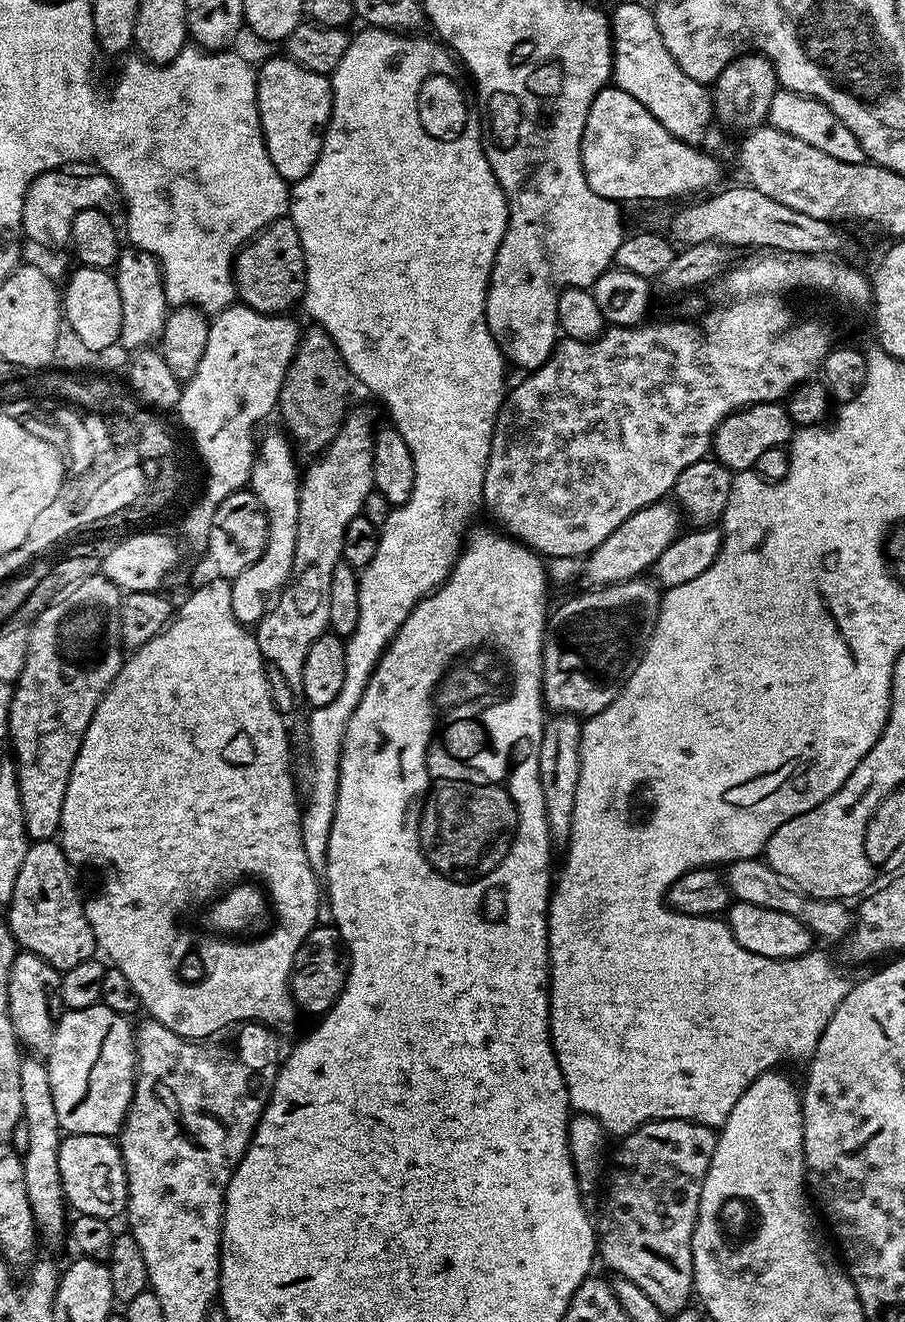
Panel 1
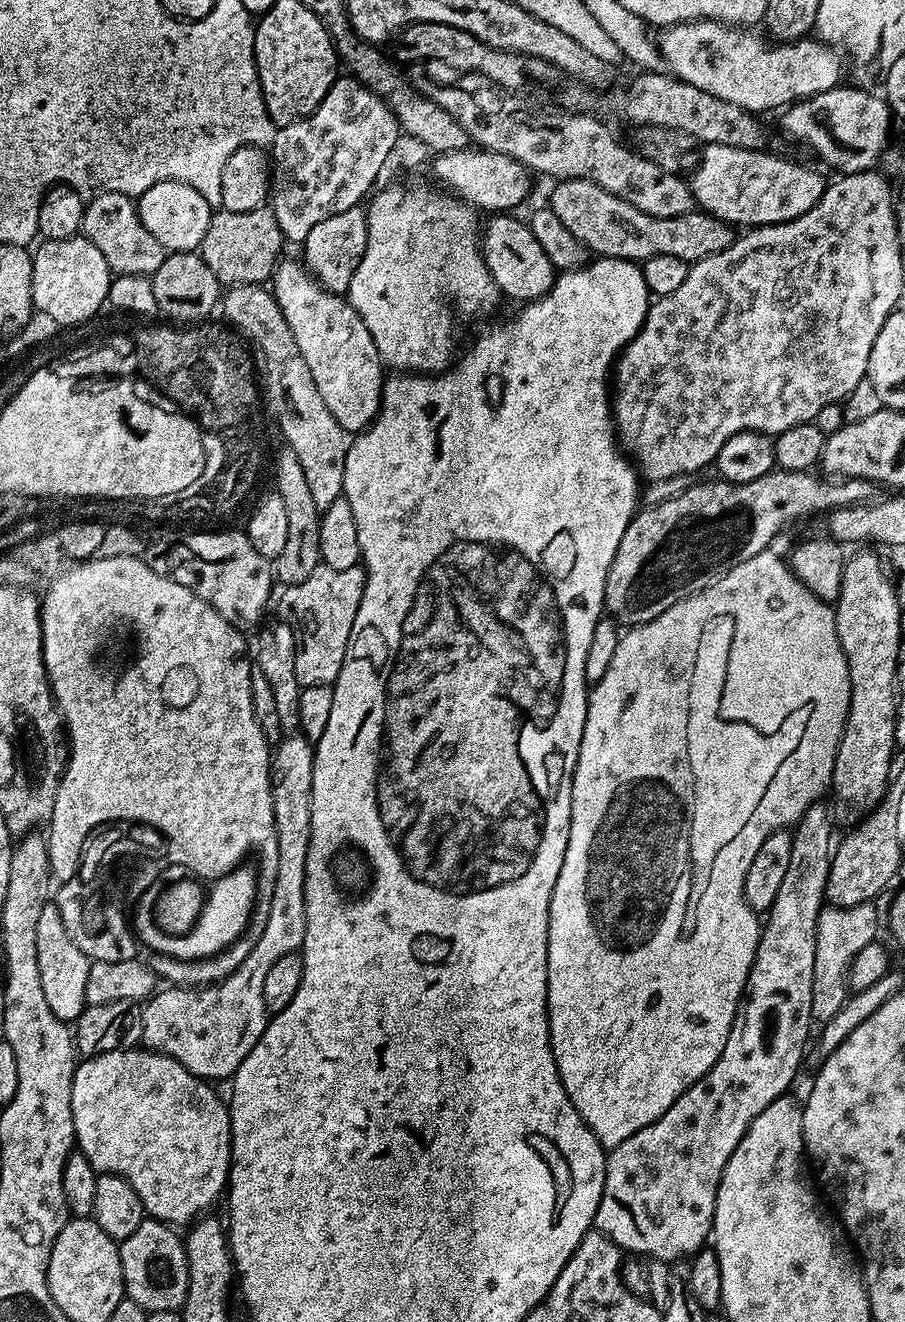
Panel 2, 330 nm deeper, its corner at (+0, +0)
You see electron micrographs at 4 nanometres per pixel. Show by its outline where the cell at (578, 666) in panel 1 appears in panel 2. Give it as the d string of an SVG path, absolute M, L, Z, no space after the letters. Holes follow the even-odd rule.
M773 470L762 478L754 478L754 482L745 484L732 484L729 480L713 478L705 484L692 484L685 492L680 492L677 496L654 505L653 508L641 507L633 516L630 526L626 526L626 534L622 534L622 542L618 542L614 562L610 562L604 591L605 609L611 613L617 625L648 624L658 618L662 610L670 610L674 602L682 602L686 597L710 587L716 579L738 566L738 562L746 562L746 558L754 558L758 553L765 551L771 545L768 543L791 520L800 520L803 516L814 515L815 512L827 514L836 508L862 504L871 501L878 492L877 485L862 478L819 480L812 475L816 474L811 471Z

